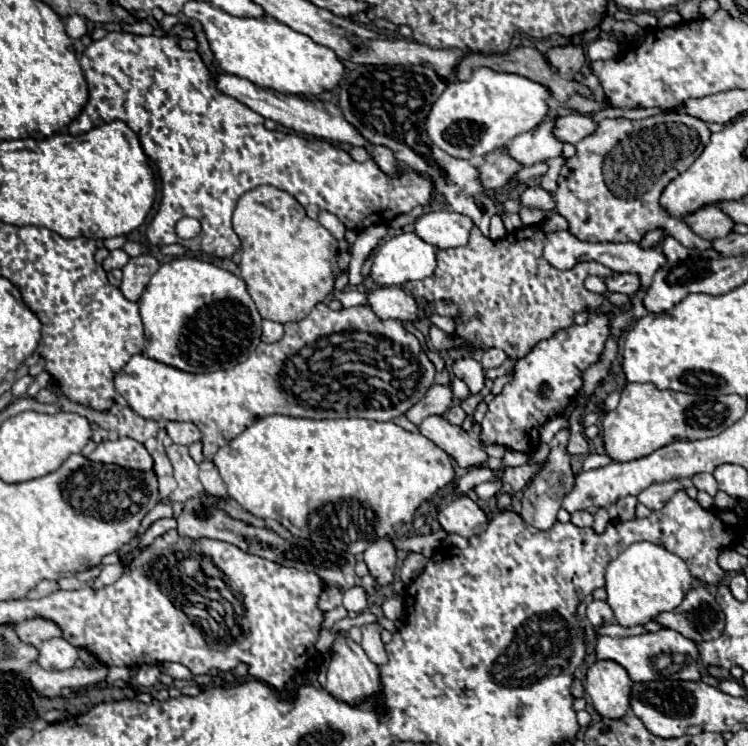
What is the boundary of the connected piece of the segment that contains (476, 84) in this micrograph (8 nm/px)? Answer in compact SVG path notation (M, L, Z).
M474 70L472 80L452 82L432 106L426 130L430 140L456 158L480 158L506 146L514 136L534 130L548 116L550 94L538 82L518 74Z

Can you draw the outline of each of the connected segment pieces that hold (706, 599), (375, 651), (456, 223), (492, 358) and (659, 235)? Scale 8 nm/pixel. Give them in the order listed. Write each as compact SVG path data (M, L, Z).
M704 586L692 588L676 610L656 614L654 620L696 644L716 640L724 632L724 612Z
M372 622L372 624L362 626L362 648L364 648L366 656L368 656L376 666L382 666L384 662L388 662L385 644L380 640L382 630L384 630L384 628L382 628L378 622Z
M428 212L422 214L414 224L414 234L438 250L464 246L470 236L472 220L456 212Z
M488 348L488 350L484 350L480 362L482 362L484 370L490 370L490 368L498 368L504 360L506 360L506 354L504 354L502 350L498 350L498 348Z
M654 228L654 230L648 230L646 234L644 234L644 238L640 240L640 246L644 246L644 248L652 248L652 246L658 246L664 238L668 236L668 232L666 230L662 230L662 228Z

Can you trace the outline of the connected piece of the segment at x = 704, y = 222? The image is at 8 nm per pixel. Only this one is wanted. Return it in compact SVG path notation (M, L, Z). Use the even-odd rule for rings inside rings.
M704 206L700 210L696 210L694 214L686 216L684 222L702 238L706 240L716 240L716 238L724 238L732 232L732 218L728 214L724 214L718 206Z

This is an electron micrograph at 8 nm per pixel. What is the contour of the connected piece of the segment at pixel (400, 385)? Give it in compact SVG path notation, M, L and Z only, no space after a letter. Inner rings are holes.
M316 304L312 312L298 320L284 324L282 340L274 344L264 344L250 354L242 364L230 370L218 370L208 374L188 374L172 366L160 364L146 356L132 356L132 360L116 374L114 386L118 394L130 404L134 412L148 420L164 422L192 422L202 432L204 460L210 462L214 454L234 440L248 428L254 418L270 414L286 414L300 418L366 418L388 422L396 416L406 414L434 384L436 368L426 356L418 338L404 328L398 320L382 320L372 314L368 306L342 308L340 312L328 308L326 304Z

